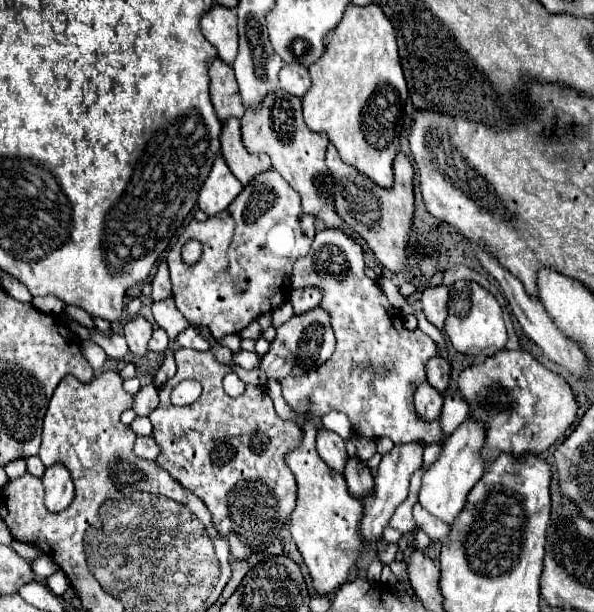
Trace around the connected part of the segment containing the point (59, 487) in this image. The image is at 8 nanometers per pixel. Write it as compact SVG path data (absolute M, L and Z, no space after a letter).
M55 463L45 469L43 487L45 487L45 505L49 511L67 509L75 497L73 477L63 463Z

